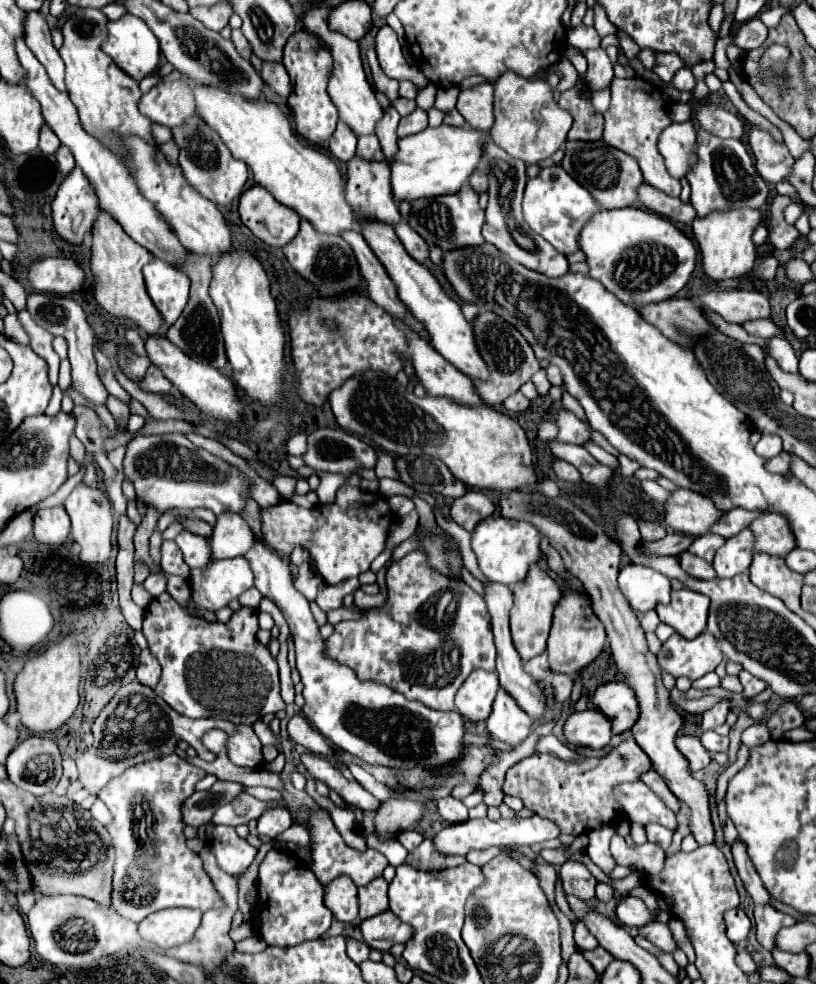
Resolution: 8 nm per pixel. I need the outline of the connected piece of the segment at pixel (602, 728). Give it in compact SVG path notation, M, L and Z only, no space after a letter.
M586 709L582 713L572 713L564 725L564 735L572 745L584 745L590 749L602 749L612 739L610 719L596 711Z

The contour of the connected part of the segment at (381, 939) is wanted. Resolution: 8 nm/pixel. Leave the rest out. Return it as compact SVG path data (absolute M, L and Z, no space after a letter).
M392 911L362 921L360 931L364 943L378 951L388 951L394 943L406 943L412 935L412 927L402 923Z

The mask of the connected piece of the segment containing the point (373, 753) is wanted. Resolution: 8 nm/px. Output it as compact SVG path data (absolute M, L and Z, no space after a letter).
M256 543L244 557L248 557L256 575L254 587L280 607L290 625L296 647L296 669L302 677L302 695L306 699L302 711L314 729L318 729L336 749L348 751L372 767L404 771L424 767L436 771L460 761L466 751L466 729L458 711L432 711L422 703L414 703L398 691L392 691L392 687L384 683L362 681L348 665L328 659L328 655L324 655L320 627L312 617L308 599L296 591L288 563L280 561L260 543Z

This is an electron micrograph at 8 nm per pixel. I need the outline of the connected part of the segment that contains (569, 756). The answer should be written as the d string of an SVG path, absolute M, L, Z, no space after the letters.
M552 733L546 735L546 737L542 737L542 739L538 741L538 751L540 751L540 753L546 753L546 755L554 755L554 757L564 759L564 761L580 761L580 759L586 759L586 757L578 755L576 751L568 749L566 745L562 745Z

